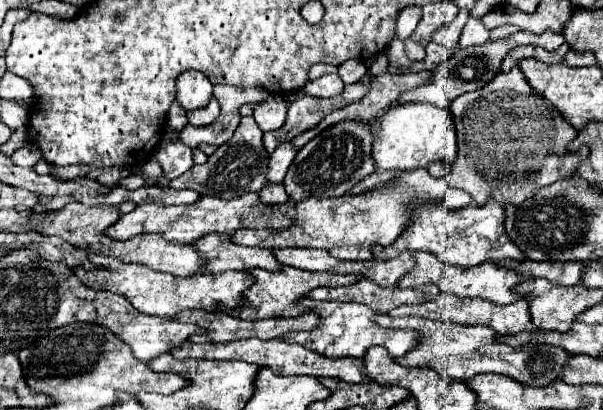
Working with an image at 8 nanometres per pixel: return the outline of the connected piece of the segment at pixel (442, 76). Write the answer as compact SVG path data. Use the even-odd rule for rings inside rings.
M517 32L509 38L503 38L503 40L495 40L495 42L485 42L481 46L471 46L471 48L463 48L459 52L455 52L453 56L449 56L435 72L433 72L433 80L415 88L415 90L409 90L409 92L403 92L395 102L393 106L397 104L417 104L417 102L427 102L427 104L437 104L439 108L449 108L451 102L465 94L465 92L471 92L471 90L479 90L483 88L489 80L493 80L501 68L501 62L505 58L505 54L509 50L513 50L515 46L527 46L527 44L533 44L533 46L539 46L539 48L545 48L545 50L555 50L559 48L561 44L565 42L565 38L557 32L543 32L543 34L531 34L531 32Z

